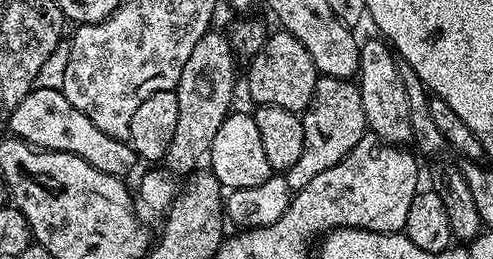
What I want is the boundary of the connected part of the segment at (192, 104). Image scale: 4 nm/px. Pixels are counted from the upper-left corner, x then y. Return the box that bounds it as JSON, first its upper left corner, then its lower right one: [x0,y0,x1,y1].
[165,31,237,175]

